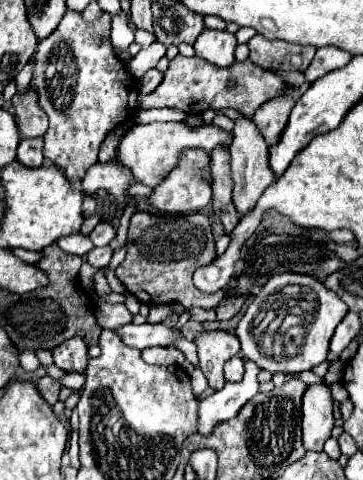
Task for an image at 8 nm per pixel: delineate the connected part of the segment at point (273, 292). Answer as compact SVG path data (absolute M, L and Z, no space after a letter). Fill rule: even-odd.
M284 272L272 276L248 306L234 334L242 344L242 354L270 372L302 372L326 360L328 340L336 324L346 316L346 304L328 290L324 282L308 274Z

